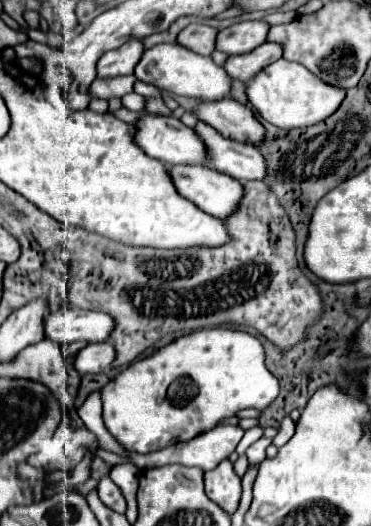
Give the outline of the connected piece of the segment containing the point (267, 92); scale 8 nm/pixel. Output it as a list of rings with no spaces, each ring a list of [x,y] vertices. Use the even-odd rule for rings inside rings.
[[[281,58],[269,64],[269,68],[265,68],[263,72],[259,72],[253,82],[249,82],[247,96],[249,102],[259,110],[263,120],[271,122],[277,128],[293,130],[293,128],[307,128],[329,118],[345,100],[345,90],[323,82],[305,66]]]

